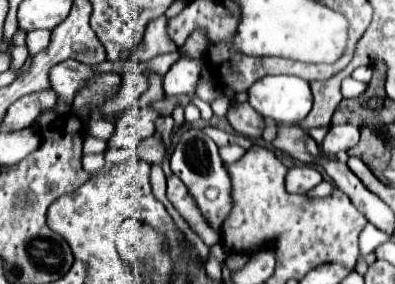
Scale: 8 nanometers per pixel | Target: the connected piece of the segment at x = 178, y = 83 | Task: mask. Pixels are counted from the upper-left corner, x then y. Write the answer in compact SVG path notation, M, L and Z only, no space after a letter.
M180 58L168 70L168 74L164 76L164 92L166 92L166 96L178 96L178 94L188 96L190 100L194 100L192 104L200 108L202 118L210 120L212 118L210 104L198 102L198 94L196 94L198 80L200 80L200 68L202 68L200 60L196 60L196 58Z

